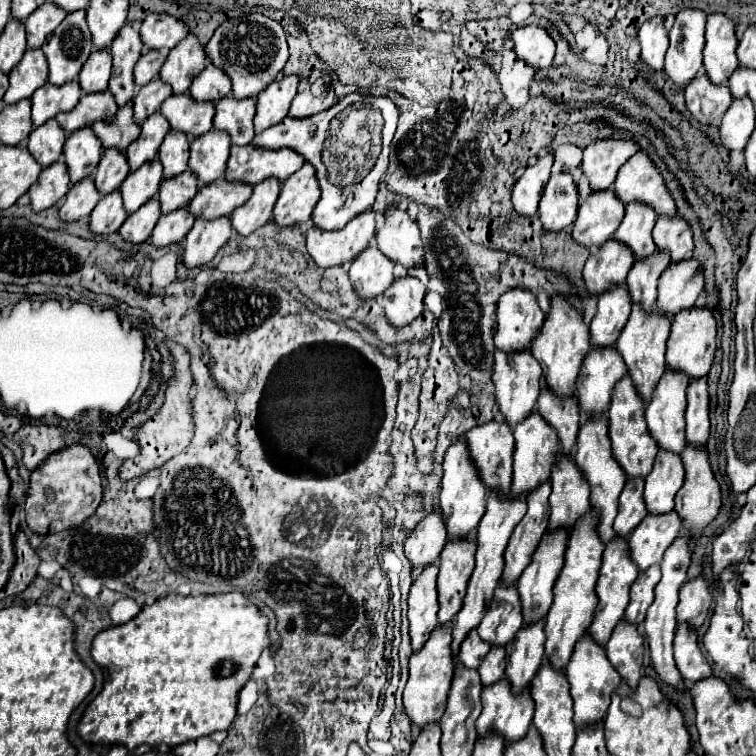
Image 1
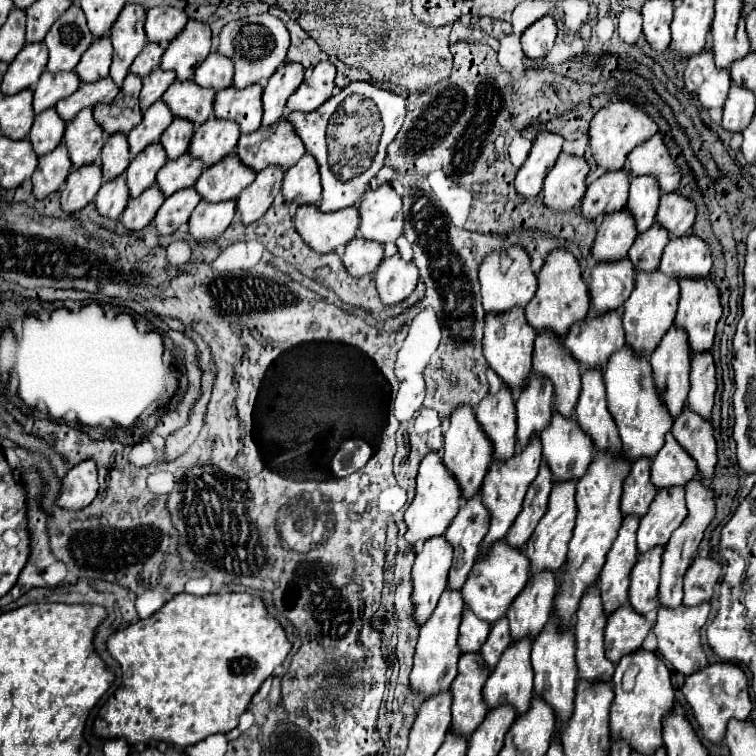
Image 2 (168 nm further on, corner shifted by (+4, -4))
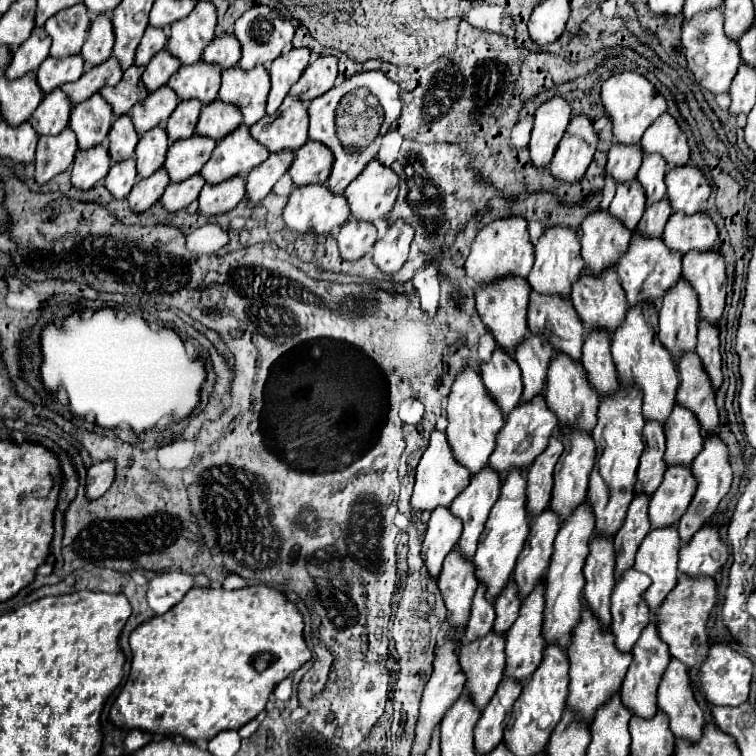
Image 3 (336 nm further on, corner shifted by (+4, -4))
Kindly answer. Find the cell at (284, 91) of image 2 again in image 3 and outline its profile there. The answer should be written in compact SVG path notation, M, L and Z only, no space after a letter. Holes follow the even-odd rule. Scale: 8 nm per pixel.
M288 49L284 51L272 65L270 65L270 93L266 101L266 115L274 115L276 109L282 105L284 97L288 95L290 87L300 79L304 69L310 63L310 51L308 49Z

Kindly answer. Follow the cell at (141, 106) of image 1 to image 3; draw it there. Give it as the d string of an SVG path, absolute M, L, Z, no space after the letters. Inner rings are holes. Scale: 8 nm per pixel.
M162 49L158 55L152 57L152 61L146 65L142 73L142 81L148 91L156 91L168 83L168 79L180 69L180 61L172 57L166 49Z

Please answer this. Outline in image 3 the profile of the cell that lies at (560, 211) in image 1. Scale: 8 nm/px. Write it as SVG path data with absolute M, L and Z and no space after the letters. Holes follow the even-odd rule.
M574 117L552 159L552 177L562 183L578 183L592 163L596 143L598 137L592 129L592 121L586 117Z

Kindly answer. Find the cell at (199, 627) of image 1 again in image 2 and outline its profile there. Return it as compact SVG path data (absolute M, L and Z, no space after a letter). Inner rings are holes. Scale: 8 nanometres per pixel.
M178 593L158 613L116 631L108 639L110 655L124 669L124 685L104 703L94 723L94 733L102 739L126 739L130 745L166 741L190 747L208 735L228 733L238 725L238 717L248 709L254 693L284 663L292 643L280 621L274 619L260 597L250 593L190 595Z

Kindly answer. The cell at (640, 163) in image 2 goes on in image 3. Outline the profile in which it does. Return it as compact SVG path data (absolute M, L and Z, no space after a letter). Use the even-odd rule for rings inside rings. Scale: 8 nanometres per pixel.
M660 115L642 135L640 147L646 155L660 153L668 167L684 167L688 165L690 149L686 143L686 135L678 127L678 123L668 115Z

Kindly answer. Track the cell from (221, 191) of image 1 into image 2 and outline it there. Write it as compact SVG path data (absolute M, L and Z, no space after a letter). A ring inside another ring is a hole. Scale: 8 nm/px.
M228 155L220 163L206 167L196 181L196 191L202 199L212 203L224 199L236 199L244 187L256 179L256 171L240 161L238 155Z

